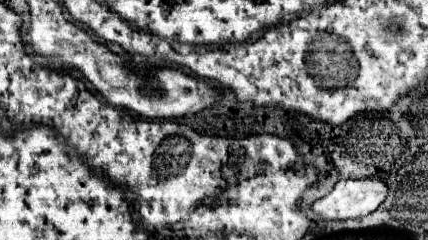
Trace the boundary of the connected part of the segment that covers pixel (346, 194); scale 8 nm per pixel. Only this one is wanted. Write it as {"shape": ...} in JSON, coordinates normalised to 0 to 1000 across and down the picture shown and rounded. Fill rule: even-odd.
{"shape":[[[886,742],[853,750],[792,750],[778,792],[727,850],[727,883],[764,925],[801,925],[843,908],[881,875],[900,833],[904,775]]]}

